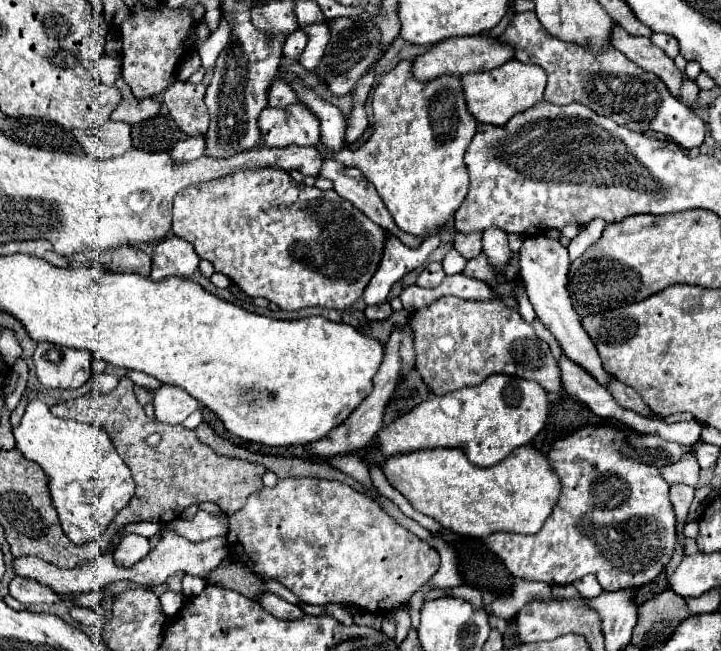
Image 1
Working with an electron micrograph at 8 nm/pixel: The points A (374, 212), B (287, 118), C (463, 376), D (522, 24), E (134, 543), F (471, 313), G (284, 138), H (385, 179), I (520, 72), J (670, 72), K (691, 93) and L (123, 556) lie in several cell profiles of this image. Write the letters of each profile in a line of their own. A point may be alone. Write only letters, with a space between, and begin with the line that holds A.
A
B G
C F
D
E L
H
I
J
K

